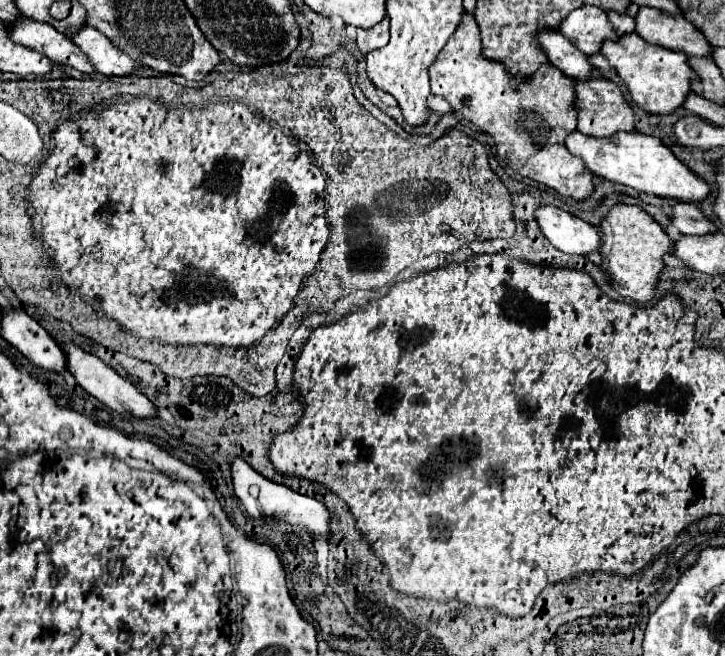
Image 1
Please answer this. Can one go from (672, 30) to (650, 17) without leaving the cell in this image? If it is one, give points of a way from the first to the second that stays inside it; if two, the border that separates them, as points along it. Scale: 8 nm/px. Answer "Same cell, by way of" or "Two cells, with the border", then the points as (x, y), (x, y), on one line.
Same cell, by way of (672, 37)

